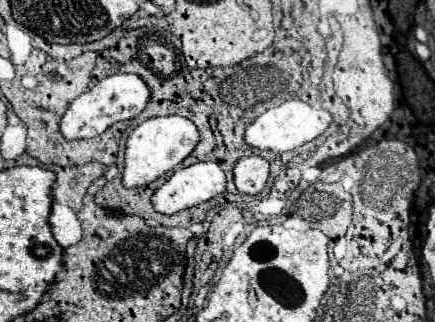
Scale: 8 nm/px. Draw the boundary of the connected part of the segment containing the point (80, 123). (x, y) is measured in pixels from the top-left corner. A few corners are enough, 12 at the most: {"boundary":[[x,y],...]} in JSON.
{"boundary":[[113,74],[77,96],[59,122],[95,138],[149,102],[137,74]]}

